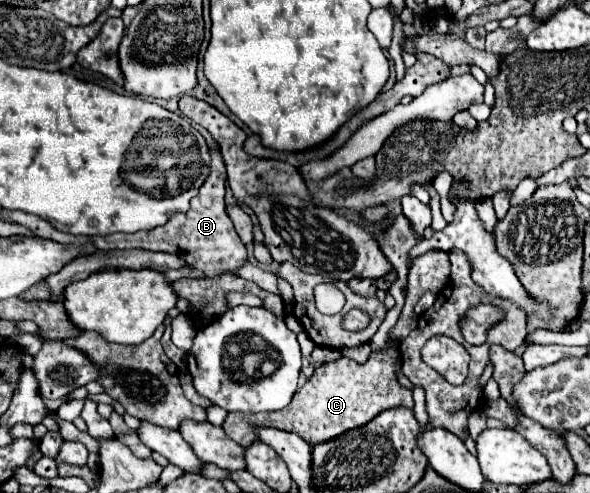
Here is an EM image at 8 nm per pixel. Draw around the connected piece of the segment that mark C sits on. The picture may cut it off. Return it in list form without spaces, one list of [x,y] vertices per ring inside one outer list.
[[[381,350],[373,352],[365,364],[357,364],[351,358],[341,356],[335,362],[321,364],[313,376],[295,392],[293,402],[279,410],[279,412],[259,412],[259,414],[241,414],[233,412],[227,416],[223,430],[229,438],[233,438],[243,448],[249,448],[255,440],[255,428],[269,426],[279,428],[287,432],[299,434],[307,444],[321,444],[327,440],[335,440],[335,436],[341,436],[347,430],[361,428],[369,420],[373,420],[379,412],[395,408],[395,406],[409,406],[413,408],[413,396],[407,388],[397,381],[397,364],[400,353],[397,350]]]

